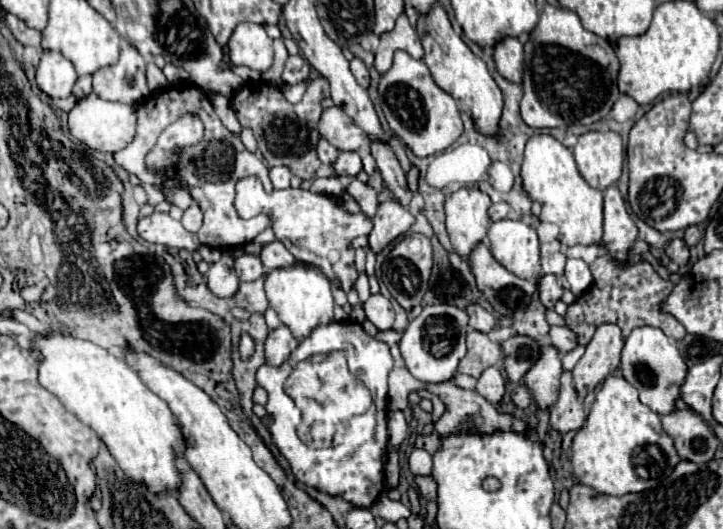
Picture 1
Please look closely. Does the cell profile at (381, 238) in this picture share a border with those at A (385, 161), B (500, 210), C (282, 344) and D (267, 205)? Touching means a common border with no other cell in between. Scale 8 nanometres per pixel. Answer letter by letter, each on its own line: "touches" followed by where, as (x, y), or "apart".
A: touches (399, 202)
B: apart
C: apart
D: touches (371, 228)

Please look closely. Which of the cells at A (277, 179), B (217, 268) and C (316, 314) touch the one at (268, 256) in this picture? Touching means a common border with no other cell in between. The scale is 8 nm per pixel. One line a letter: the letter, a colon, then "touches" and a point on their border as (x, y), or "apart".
A: apart
B: apart
C: touches (281, 267)

